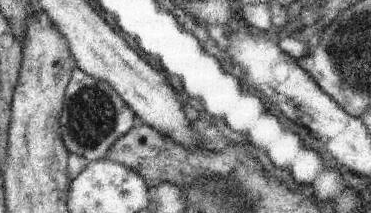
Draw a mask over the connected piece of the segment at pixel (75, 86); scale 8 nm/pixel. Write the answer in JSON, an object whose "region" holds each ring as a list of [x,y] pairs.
{"region":[[[75,66],[75,72],[71,72],[71,80],[65,88],[65,104],[59,116],[59,126],[69,152],[91,162],[103,160],[111,152],[113,144],[135,126],[133,118],[133,110],[117,96],[109,84],[91,78],[87,72]]]}

